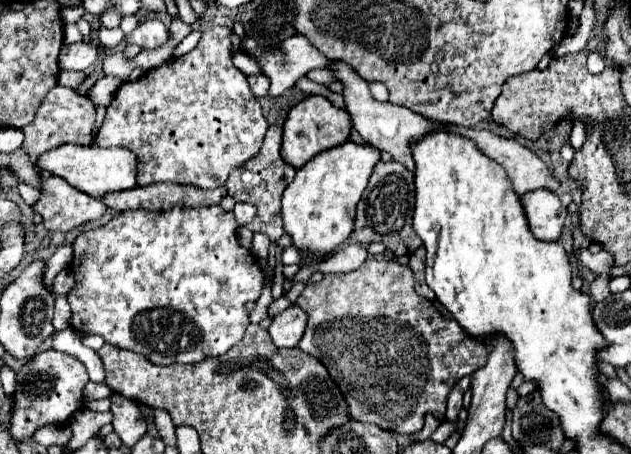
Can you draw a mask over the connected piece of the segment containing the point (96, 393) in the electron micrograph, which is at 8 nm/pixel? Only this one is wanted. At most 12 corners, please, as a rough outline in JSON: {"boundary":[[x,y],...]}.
{"boundary":[[104,383],[85,386],[85,401],[94,401],[110,397],[112,391]]}

